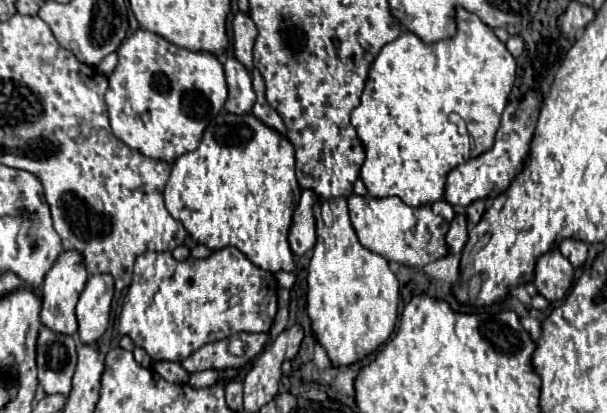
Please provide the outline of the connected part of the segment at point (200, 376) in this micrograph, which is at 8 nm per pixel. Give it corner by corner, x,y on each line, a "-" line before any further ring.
206,369
206,371
198,371
198,373
192,373
192,377
190,377
190,385
192,387
210,387
210,385
214,385
216,381
218,381
218,377
220,377
220,373
216,371
216,369

